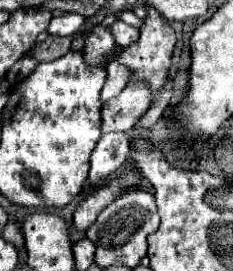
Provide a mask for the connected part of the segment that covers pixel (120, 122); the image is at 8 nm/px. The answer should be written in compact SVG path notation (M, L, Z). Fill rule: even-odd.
M146 81L128 83L124 91L102 107L102 131L128 133L152 103L152 89Z

